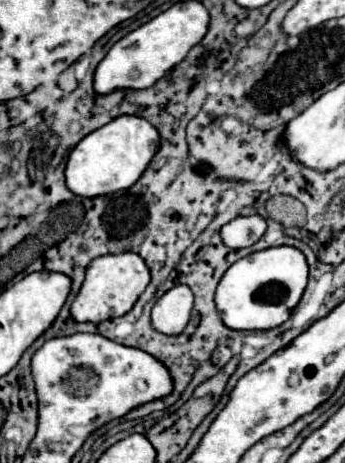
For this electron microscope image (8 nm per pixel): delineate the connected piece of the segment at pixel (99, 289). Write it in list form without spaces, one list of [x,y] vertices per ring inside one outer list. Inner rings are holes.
[[[117,253],[117,255],[97,257],[87,265],[87,273],[85,273],[81,291],[71,305],[71,315],[79,323],[81,321],[101,323],[105,319],[121,317],[131,311],[131,307],[135,305],[139,295],[149,285],[149,279],[151,277],[149,277],[149,269],[147,269],[145,261],[135,253]]]

